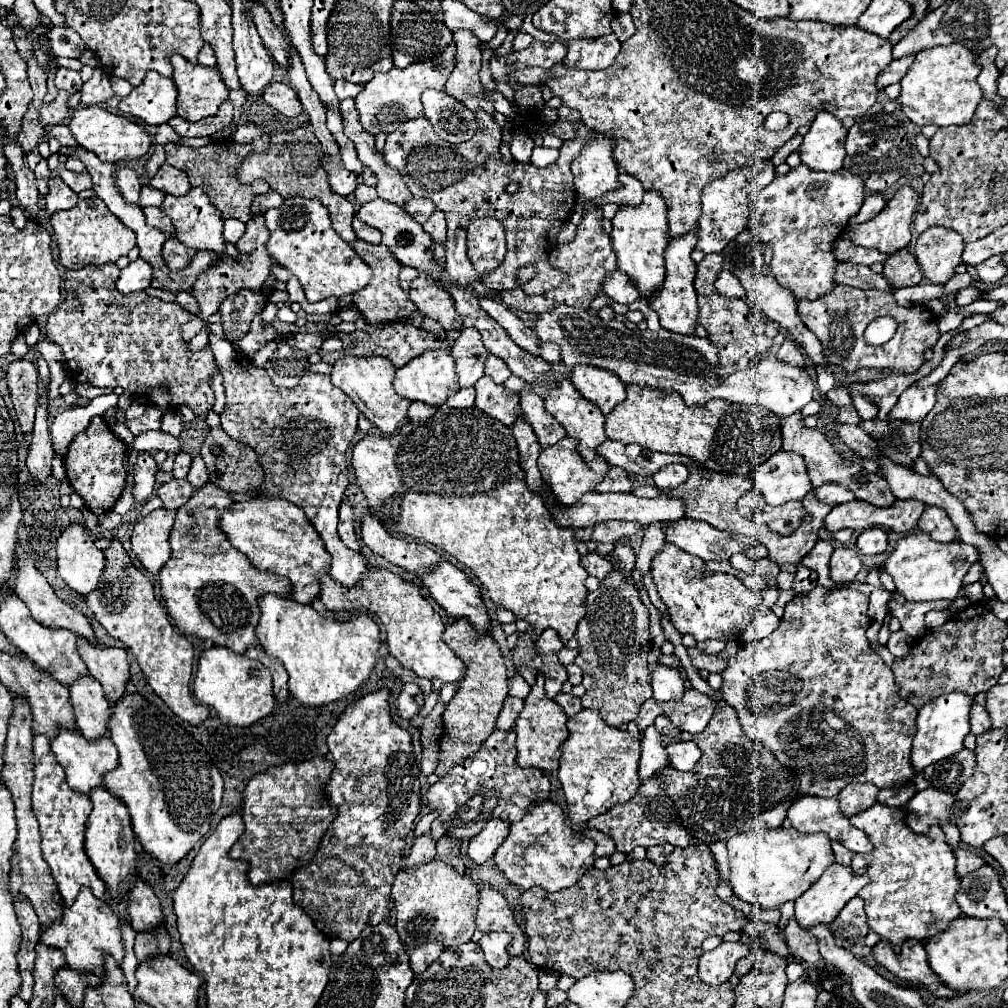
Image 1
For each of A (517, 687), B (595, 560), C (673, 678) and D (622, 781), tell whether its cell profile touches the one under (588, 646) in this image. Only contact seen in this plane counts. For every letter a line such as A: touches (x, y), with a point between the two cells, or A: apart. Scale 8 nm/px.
A: apart
B: touches (607, 575)
C: touches (650, 684)
D: touches (601, 716)

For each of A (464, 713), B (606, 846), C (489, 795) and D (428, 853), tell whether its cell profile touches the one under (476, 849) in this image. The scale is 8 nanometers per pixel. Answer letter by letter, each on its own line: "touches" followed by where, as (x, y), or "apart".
A: apart
B: apart
C: touches (486, 824)
D: apart

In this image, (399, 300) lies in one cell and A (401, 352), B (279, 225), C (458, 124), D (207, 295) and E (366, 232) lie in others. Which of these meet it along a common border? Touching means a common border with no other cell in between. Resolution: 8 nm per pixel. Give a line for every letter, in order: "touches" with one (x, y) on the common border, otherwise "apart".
A: touches (393, 321)
B: touches (366, 265)
C: apart
D: apart
E: touches (367, 242)

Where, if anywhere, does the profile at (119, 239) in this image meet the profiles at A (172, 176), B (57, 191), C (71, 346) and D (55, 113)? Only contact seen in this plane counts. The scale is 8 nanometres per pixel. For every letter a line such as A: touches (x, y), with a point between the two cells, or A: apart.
A: apart
B: touches (66, 209)
C: touches (88, 264)
D: apart

